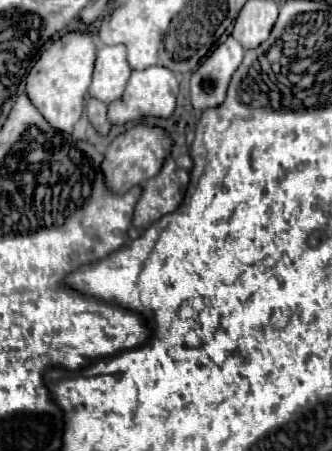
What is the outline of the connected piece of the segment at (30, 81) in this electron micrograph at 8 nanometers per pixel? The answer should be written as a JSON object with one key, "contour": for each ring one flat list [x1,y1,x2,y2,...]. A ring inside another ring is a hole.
{"contour":[[70,31,58,41,50,43,30,69,26,77,26,93,34,107,44,115,44,119,56,127,58,131,72,133,72,127,82,117,84,97,88,93,88,85,92,81,96,61,96,43,92,33]]}

